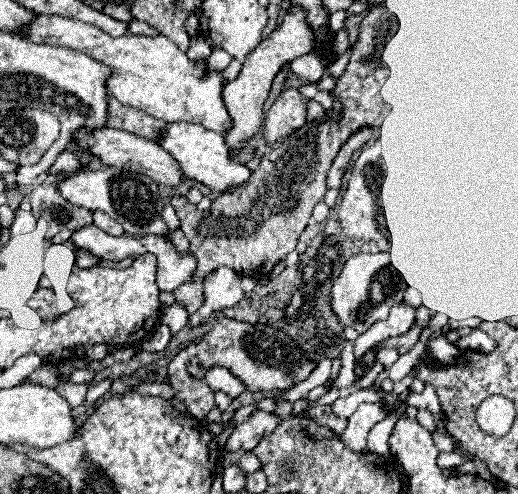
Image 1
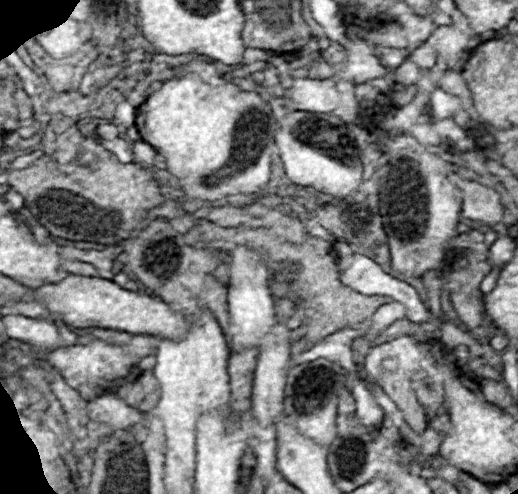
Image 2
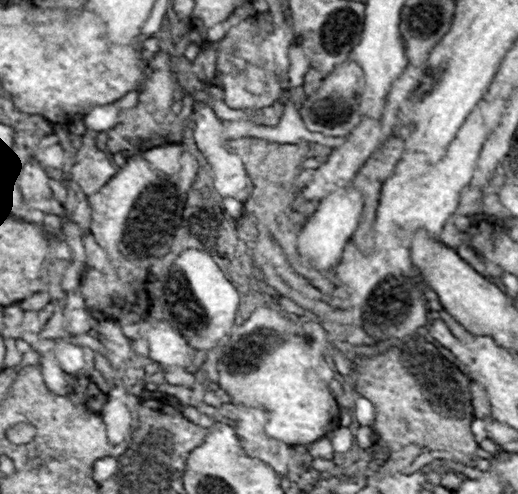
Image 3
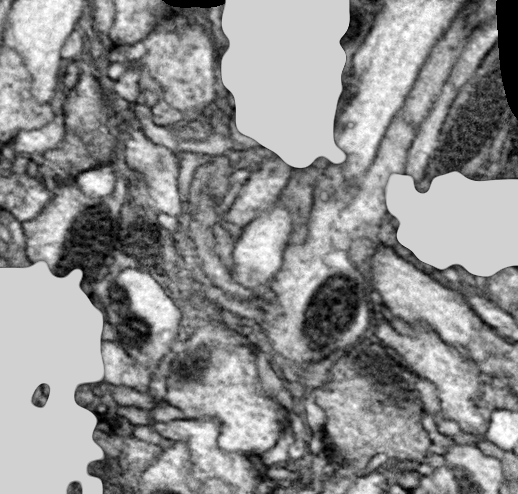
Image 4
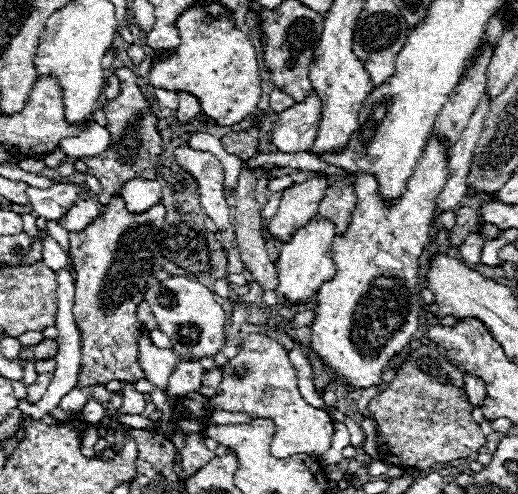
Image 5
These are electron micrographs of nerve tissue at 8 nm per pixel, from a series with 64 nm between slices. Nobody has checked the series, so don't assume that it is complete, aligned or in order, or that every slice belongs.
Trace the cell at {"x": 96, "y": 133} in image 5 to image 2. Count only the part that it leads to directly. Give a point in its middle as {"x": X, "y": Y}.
{"x": 499, "y": 253}

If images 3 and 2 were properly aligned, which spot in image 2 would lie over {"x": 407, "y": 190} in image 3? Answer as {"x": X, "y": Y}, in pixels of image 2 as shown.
{"x": 206, "y": 360}

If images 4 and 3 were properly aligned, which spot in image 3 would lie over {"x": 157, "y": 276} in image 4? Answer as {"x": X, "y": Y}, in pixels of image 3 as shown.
{"x": 218, "y": 258}

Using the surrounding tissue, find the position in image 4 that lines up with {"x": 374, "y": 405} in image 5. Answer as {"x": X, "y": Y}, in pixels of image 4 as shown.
{"x": 322, "y": 405}

